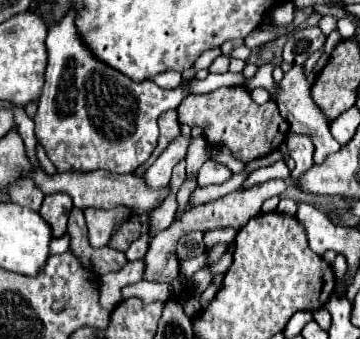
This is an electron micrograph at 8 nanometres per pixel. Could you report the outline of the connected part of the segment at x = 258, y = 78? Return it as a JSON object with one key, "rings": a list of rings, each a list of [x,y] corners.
{"rings":[[[263,65],[263,67],[257,69],[257,73],[255,73],[251,79],[243,81],[241,87],[251,89],[251,91],[253,91],[255,87],[263,87],[263,89],[267,89],[267,91],[273,95],[273,93],[275,93],[275,81],[273,81],[271,73],[273,73],[273,65]]]}

